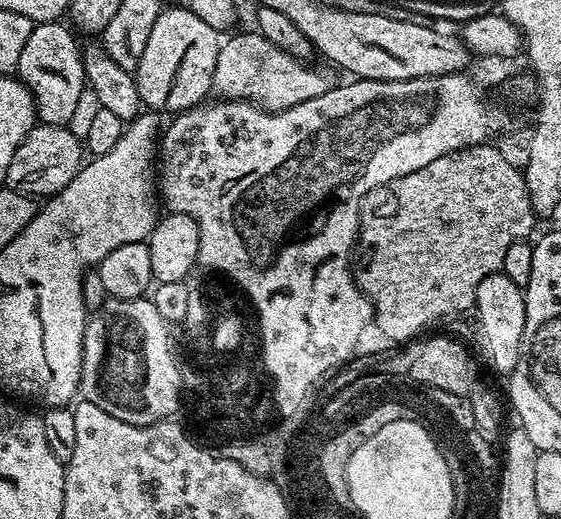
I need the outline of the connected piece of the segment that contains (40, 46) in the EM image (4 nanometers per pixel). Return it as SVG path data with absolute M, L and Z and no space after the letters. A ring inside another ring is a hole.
M56 20L35 24L20 53L16 76L34 99L34 111L41 123L69 125L69 120L77 114L78 107L82 104L82 91L87 91L82 48L73 34L75 35L65 23Z

